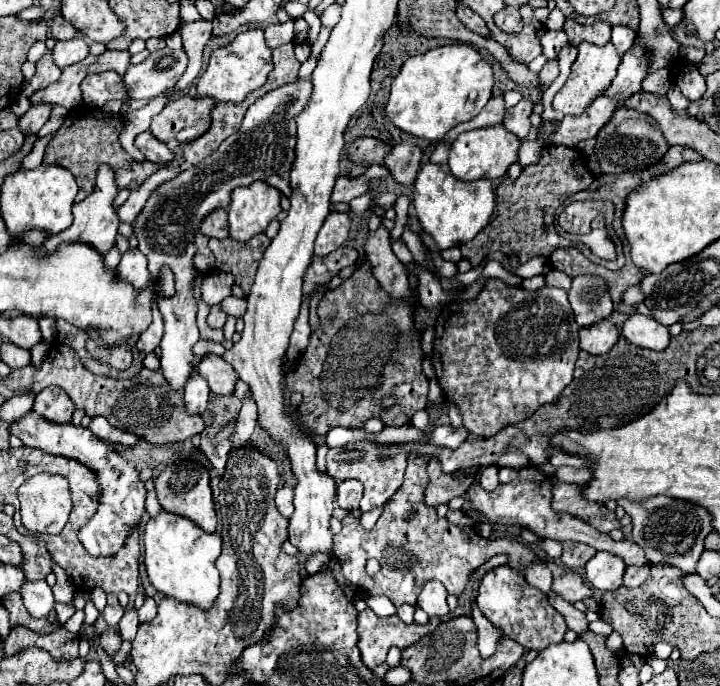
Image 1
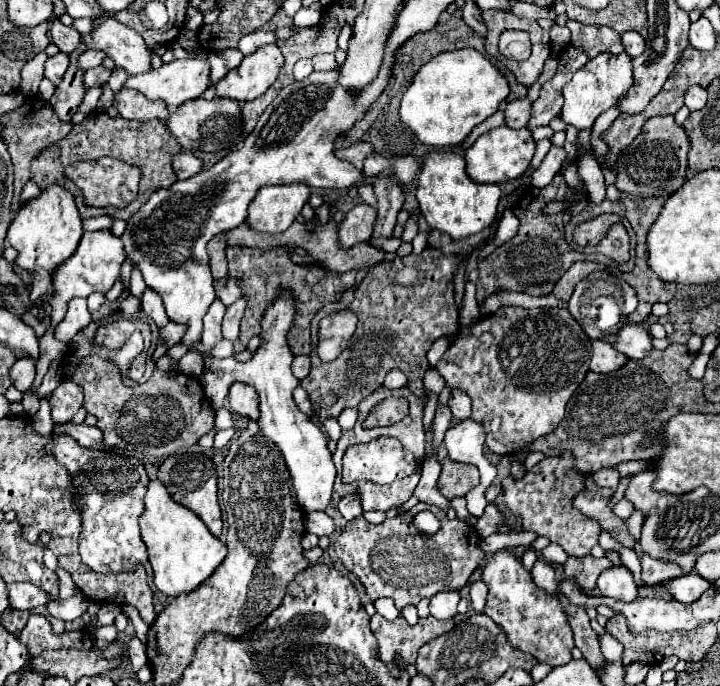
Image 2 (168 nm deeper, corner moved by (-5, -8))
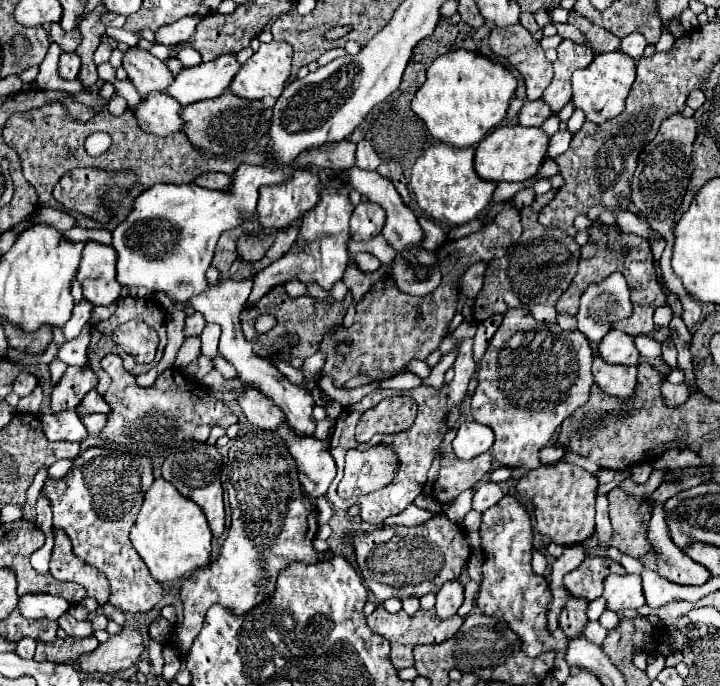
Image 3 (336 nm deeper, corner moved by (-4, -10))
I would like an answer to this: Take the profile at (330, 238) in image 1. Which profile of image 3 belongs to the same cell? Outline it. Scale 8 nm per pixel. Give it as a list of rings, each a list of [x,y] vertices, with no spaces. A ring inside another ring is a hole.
[[[360,203],[352,211],[350,235],[354,241],[370,241],[380,235],[384,227],[384,209],[376,203]]]

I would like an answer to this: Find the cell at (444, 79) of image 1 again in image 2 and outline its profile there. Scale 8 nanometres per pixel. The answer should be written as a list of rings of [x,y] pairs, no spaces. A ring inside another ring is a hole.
[[[471,47],[445,51],[417,71],[413,83],[403,95],[399,115],[421,143],[433,147],[459,145],[473,131],[473,127],[499,109],[509,91],[507,77],[479,51]]]

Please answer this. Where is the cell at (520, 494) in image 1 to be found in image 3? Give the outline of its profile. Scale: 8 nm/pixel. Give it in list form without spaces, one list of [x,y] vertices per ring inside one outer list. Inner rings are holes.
[[[562,457],[556,463],[540,465],[528,471],[522,479],[518,479],[516,493],[524,495],[532,503],[538,533],[548,537],[552,543],[570,547],[570,545],[580,545],[594,535],[596,487],[598,487],[598,479],[594,475],[590,475],[580,465],[570,463],[566,457]]]

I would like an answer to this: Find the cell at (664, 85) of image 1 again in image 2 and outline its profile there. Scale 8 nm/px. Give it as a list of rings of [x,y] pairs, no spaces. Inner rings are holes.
[[[671,115],[651,117],[639,137],[635,137],[633,145],[621,155],[617,161],[617,189],[627,193],[629,197],[643,199],[643,197],[671,197],[687,179],[687,153],[689,153],[689,139],[681,125],[675,123]]]

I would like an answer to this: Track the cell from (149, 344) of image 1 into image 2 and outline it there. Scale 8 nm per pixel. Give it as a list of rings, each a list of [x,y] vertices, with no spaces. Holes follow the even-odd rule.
[[[169,321],[167,327],[163,327],[159,333],[161,333],[161,341],[167,343],[167,347],[173,347],[173,345],[181,343],[185,331],[187,331],[187,325],[181,325],[181,323],[173,323],[173,321]]]

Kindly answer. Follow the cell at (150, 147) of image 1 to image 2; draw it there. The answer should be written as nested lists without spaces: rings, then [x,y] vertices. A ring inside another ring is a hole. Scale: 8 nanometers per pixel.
[[[179,153],[177,157],[173,157],[173,169],[179,179],[189,179],[189,177],[201,173],[205,169],[205,163],[203,163],[203,159],[199,159],[191,153]]]

